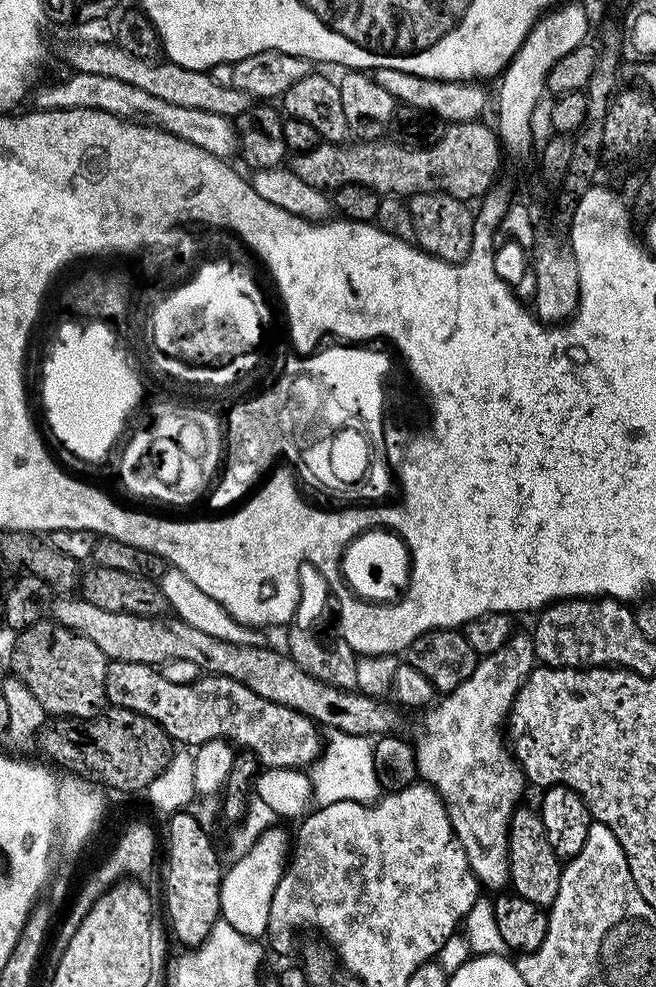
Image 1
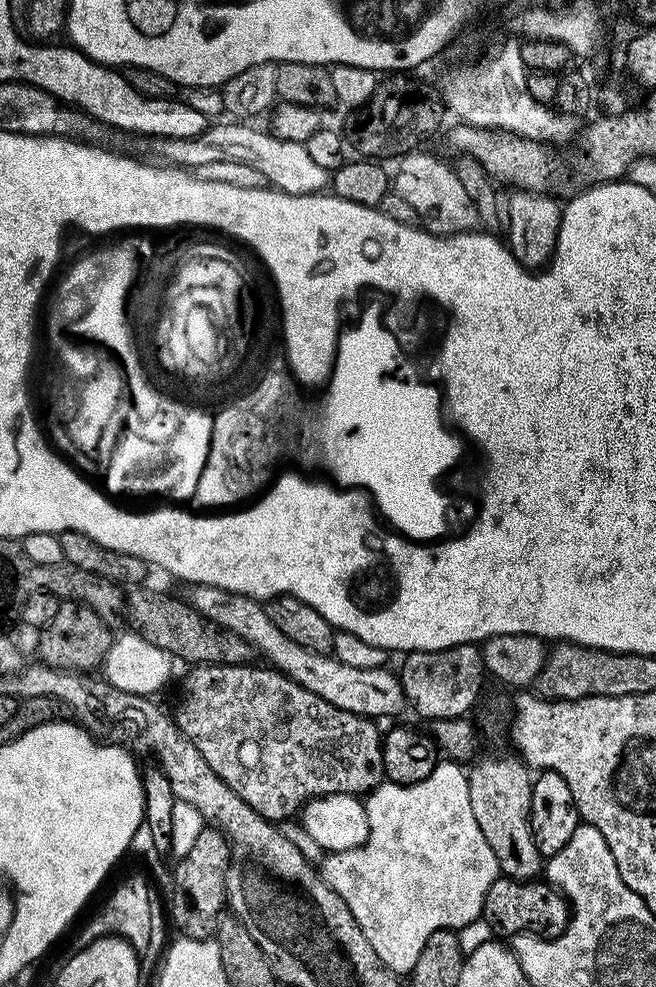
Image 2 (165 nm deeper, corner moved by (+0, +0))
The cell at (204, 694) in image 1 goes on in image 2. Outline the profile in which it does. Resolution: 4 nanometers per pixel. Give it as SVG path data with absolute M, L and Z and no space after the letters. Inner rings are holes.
M197 664L189 667L184 689L180 692L180 705L174 711L175 722L182 734L198 746L198 754L210 762L210 770L214 770L214 774L218 774L218 778L222 778L242 802L270 821L291 821L309 800L318 796L335 792L360 796L385 783L384 741L381 729L376 729L375 719L330 706L318 698L318 694L310 694L310 690L298 686L298 682L271 666L256 667L252 664Z

